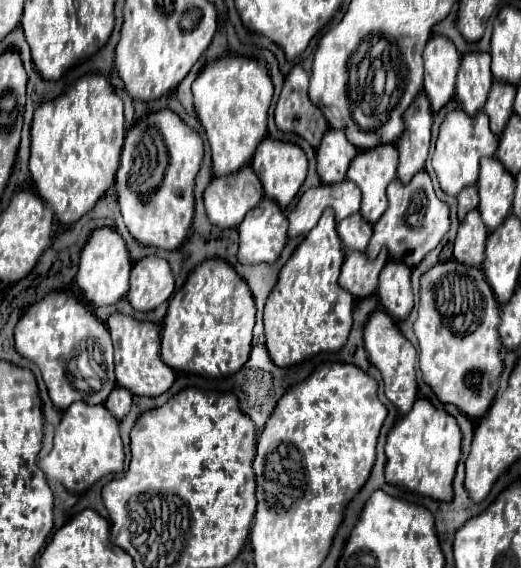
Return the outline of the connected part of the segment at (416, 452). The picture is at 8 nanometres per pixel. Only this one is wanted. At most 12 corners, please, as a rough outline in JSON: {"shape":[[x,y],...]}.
{"shape":[[428,399],[388,433],[386,481],[450,501],[462,433]]}

